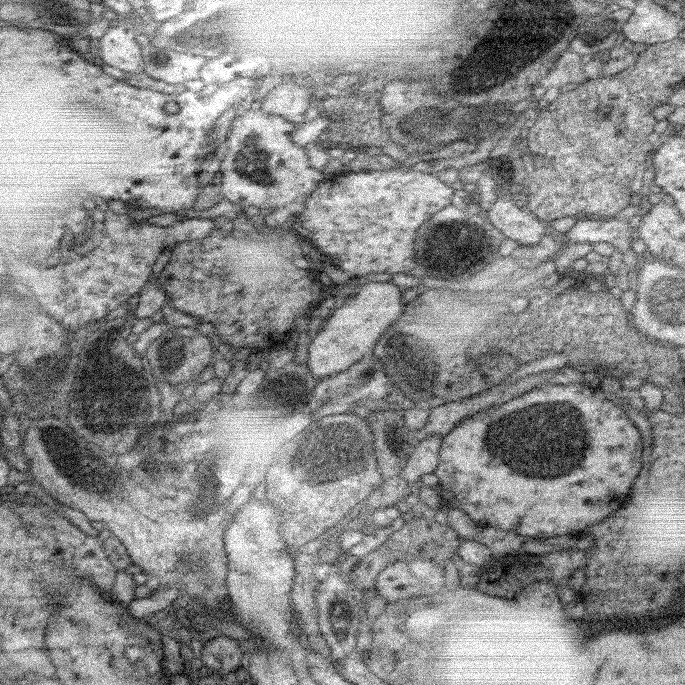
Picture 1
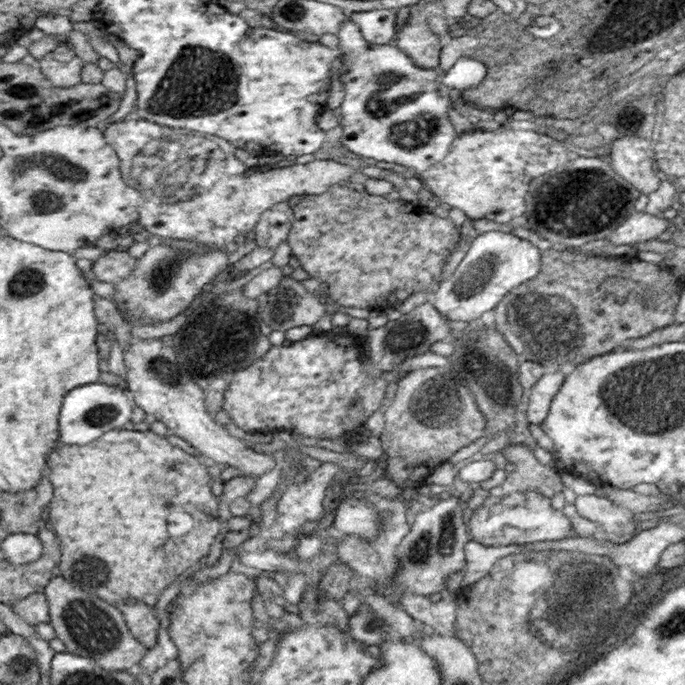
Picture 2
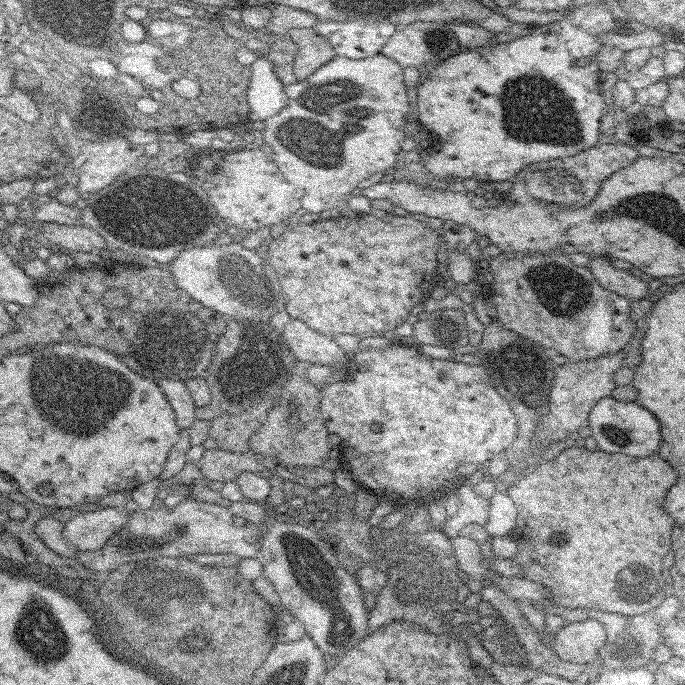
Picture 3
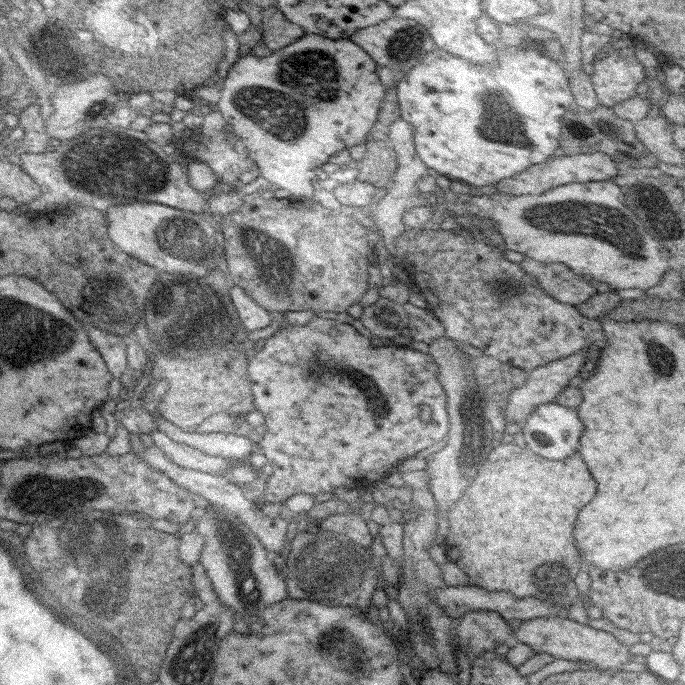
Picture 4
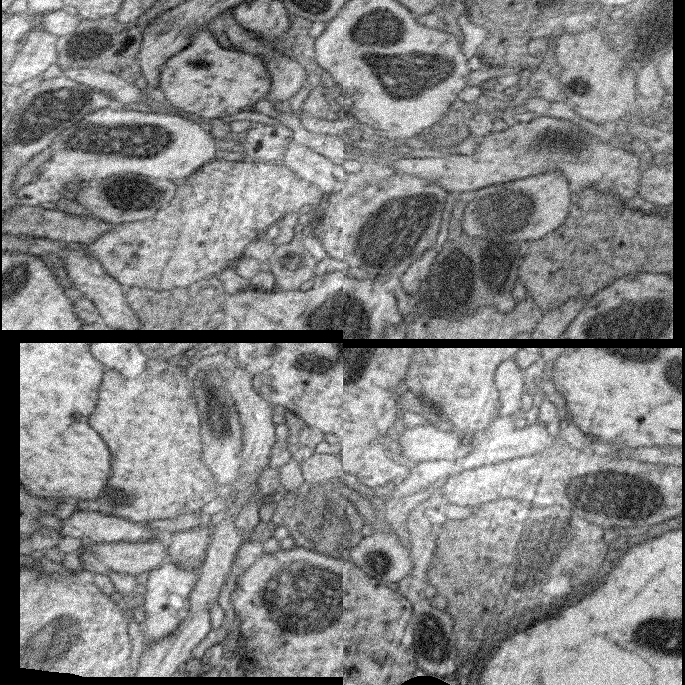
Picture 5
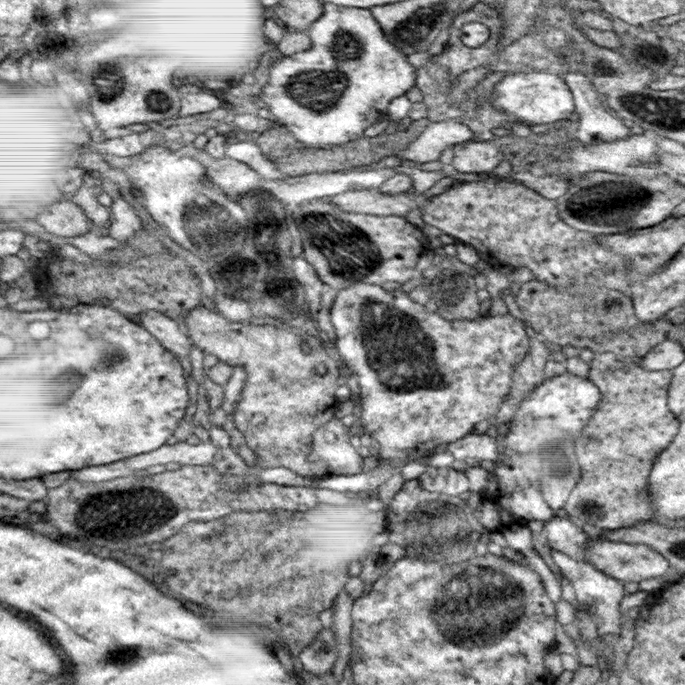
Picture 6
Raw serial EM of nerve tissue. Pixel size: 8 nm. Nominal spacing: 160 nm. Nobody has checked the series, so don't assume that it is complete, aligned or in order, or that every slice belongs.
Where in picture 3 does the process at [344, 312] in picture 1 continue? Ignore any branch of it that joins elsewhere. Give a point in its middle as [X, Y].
[230, 279]

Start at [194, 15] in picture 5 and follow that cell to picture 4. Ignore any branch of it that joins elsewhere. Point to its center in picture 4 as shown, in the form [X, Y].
[448, 10]

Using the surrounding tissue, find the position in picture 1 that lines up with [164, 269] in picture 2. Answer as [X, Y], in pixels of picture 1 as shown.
[47, 333]

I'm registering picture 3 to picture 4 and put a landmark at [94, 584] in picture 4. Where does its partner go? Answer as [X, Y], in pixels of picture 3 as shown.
[179, 627]

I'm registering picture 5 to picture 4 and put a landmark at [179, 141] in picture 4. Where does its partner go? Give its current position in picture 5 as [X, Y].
[501, 119]

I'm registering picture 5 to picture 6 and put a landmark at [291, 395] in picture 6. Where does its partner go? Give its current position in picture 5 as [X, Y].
[458, 387]

